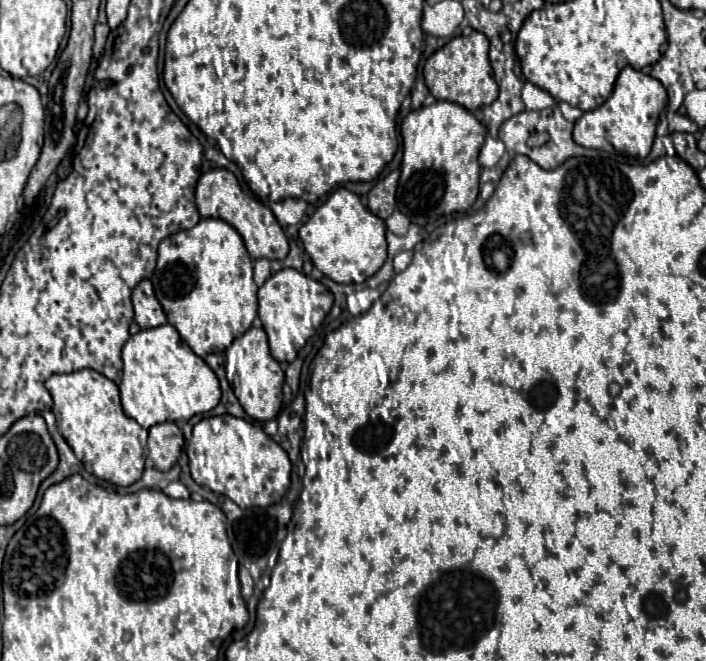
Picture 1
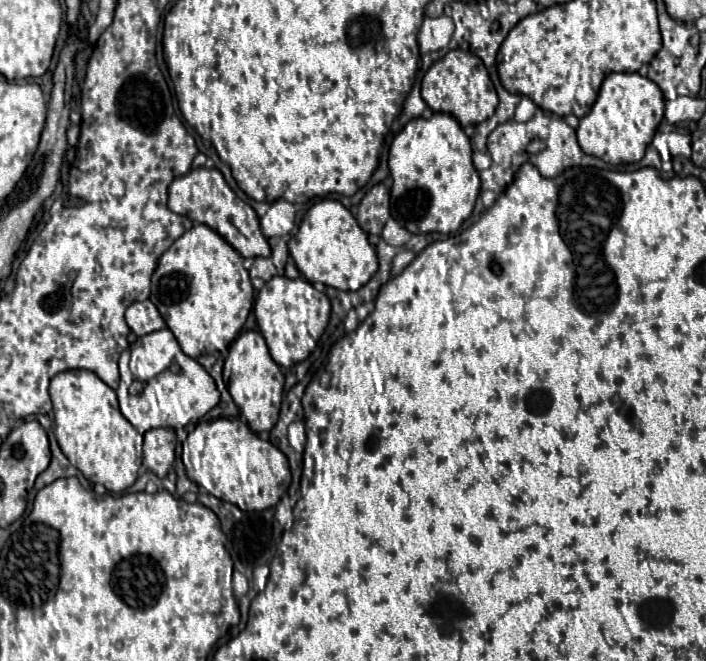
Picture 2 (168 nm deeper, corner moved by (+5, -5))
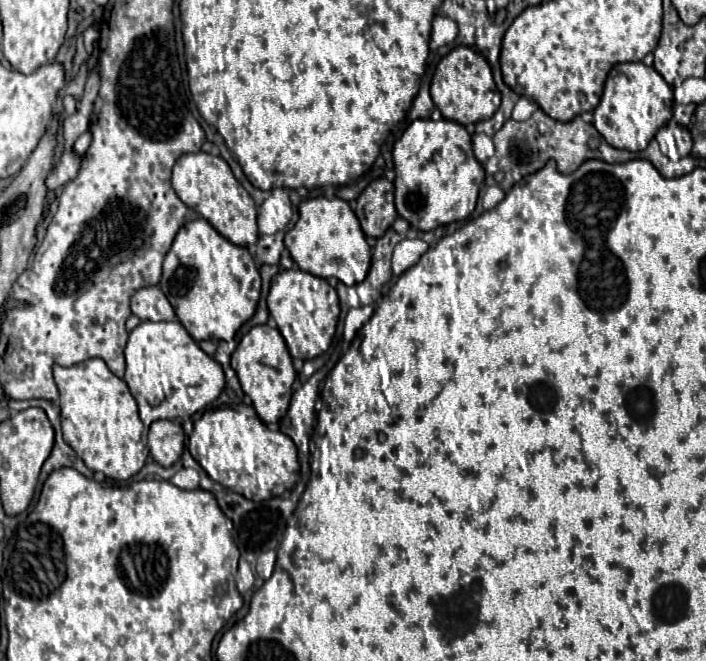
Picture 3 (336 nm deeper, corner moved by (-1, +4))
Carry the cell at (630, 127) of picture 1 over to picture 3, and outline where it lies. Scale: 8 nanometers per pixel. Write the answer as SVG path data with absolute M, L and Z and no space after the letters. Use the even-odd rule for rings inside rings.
M643 62L617 64L609 72L601 102L593 110L593 116L595 128L611 146L639 152L645 150L655 132L671 120L673 90L653 66L645 66Z

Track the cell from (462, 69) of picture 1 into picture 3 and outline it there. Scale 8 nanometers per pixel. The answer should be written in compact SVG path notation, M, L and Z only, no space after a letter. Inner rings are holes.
M457 46L439 62L431 82L431 96L443 118L453 120L461 126L491 118L501 104L501 94L493 82L493 74L487 60L469 46Z

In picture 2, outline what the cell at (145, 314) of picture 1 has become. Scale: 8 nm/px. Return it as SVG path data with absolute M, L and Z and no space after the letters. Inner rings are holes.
M147 299L147 301L135 301L127 307L127 313L125 313L125 319L127 319L127 325L131 327L131 331L135 335L147 335L147 333L153 333L153 331L159 331L165 327L165 321L161 319L157 307Z

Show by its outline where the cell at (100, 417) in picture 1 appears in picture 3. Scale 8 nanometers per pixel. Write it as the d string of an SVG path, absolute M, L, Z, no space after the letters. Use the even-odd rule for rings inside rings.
M89 358L81 364L63 368L53 366L53 378L59 388L59 406L61 406L61 424L63 424L63 440L77 452L77 456L91 468L93 472L103 472L113 480L127 480L135 476L145 464L149 450L147 448L148 427L146 427L139 412L137 402L129 392L129 386L123 378L117 378L101 358Z

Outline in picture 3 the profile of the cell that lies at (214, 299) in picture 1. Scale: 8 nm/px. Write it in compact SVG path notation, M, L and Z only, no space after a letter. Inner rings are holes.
M195 218L177 232L163 262L159 288L167 294L179 322L197 342L219 342L233 340L241 324L255 314L261 294L261 276L245 246L223 238L205 218Z

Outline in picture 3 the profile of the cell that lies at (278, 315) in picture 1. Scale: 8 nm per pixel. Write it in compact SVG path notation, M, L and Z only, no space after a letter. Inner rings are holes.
M299 268L283 270L271 280L267 306L293 358L311 360L329 348L339 320L339 298L335 288L329 286L325 278L317 278Z

